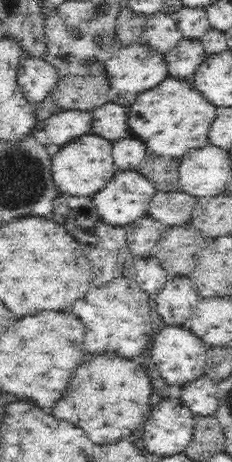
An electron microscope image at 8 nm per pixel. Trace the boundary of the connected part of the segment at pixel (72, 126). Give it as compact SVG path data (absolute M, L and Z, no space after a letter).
M79 109L74 111L61 110L43 121L50 142L61 147L80 136L89 134L91 124L92 112Z

